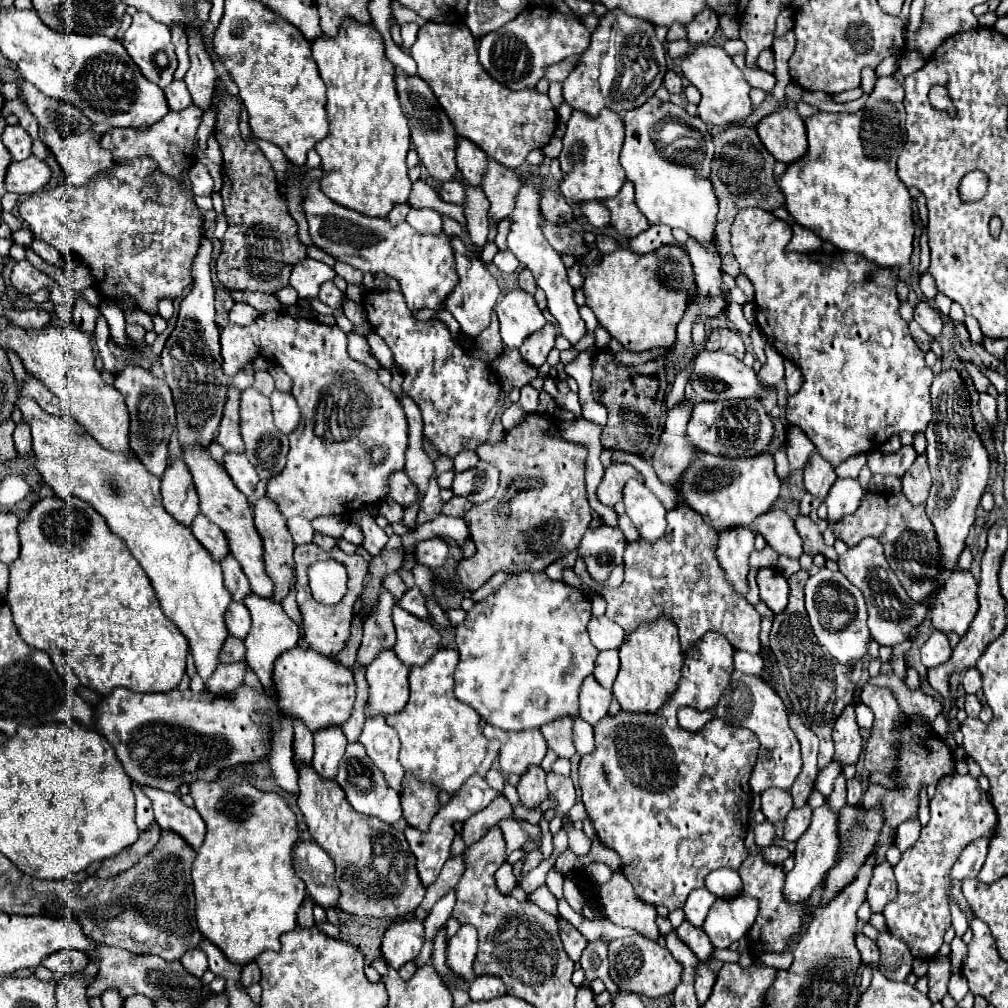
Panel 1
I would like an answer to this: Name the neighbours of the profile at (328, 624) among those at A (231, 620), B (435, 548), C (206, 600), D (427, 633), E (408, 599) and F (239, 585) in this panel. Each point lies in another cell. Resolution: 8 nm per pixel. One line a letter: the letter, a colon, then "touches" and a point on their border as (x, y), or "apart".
A: apart
B: apart
C: apart
D: apart
E: apart
F: apart

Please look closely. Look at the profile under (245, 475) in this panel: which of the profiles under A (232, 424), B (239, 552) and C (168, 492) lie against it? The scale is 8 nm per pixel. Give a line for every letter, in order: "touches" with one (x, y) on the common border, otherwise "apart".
A: touches (234, 452)
B: touches (232, 482)
C: apart

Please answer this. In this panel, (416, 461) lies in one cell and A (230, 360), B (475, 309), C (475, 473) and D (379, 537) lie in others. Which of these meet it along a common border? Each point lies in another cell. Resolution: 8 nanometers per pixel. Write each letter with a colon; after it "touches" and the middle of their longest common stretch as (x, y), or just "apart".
A: touches (407, 432)
B: apart
C: apart
D: apart

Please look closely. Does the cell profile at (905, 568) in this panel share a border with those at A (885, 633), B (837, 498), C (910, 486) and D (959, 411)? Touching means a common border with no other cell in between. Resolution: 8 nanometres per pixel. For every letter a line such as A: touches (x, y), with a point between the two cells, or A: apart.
A: touches (889, 568)
B: touches (847, 515)
C: touches (910, 501)
D: touches (937, 544)

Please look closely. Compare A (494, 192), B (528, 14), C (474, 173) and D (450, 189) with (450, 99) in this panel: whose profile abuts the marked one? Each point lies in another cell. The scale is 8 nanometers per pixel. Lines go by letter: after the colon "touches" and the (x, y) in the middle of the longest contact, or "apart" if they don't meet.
A: touches (501, 165)
B: touches (493, 77)
C: touches (476, 145)
D: apart

